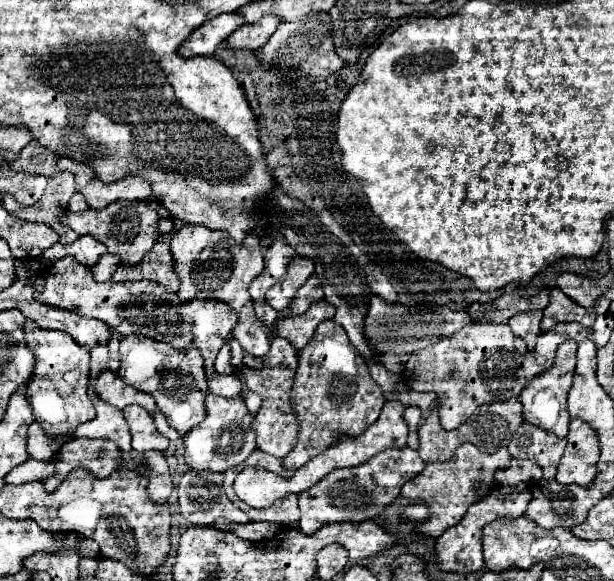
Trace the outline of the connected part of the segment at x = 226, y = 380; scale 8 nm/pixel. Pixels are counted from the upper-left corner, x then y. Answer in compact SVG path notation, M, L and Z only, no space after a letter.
M62 257L54 261L42 273L42 279L44 279L44 291L34 291L34 299L38 299L40 303L48 303L60 309L78 311L78 315L100 319L108 323L112 329L116 329L120 335L128 335L128 333L146 335L148 333L150 337L170 343L170 347L180 351L189 344L194 345L204 359L208 393L222 395L222 397L238 397L242 393L242 383L235 374L220 374L214 371L216 356L238 321L236 311L230 309L224 301L194 299L194 301L182 303L174 297L166 297L162 293L162 287L150 281L98 283L92 279L90 271L82 267L74 257Z

